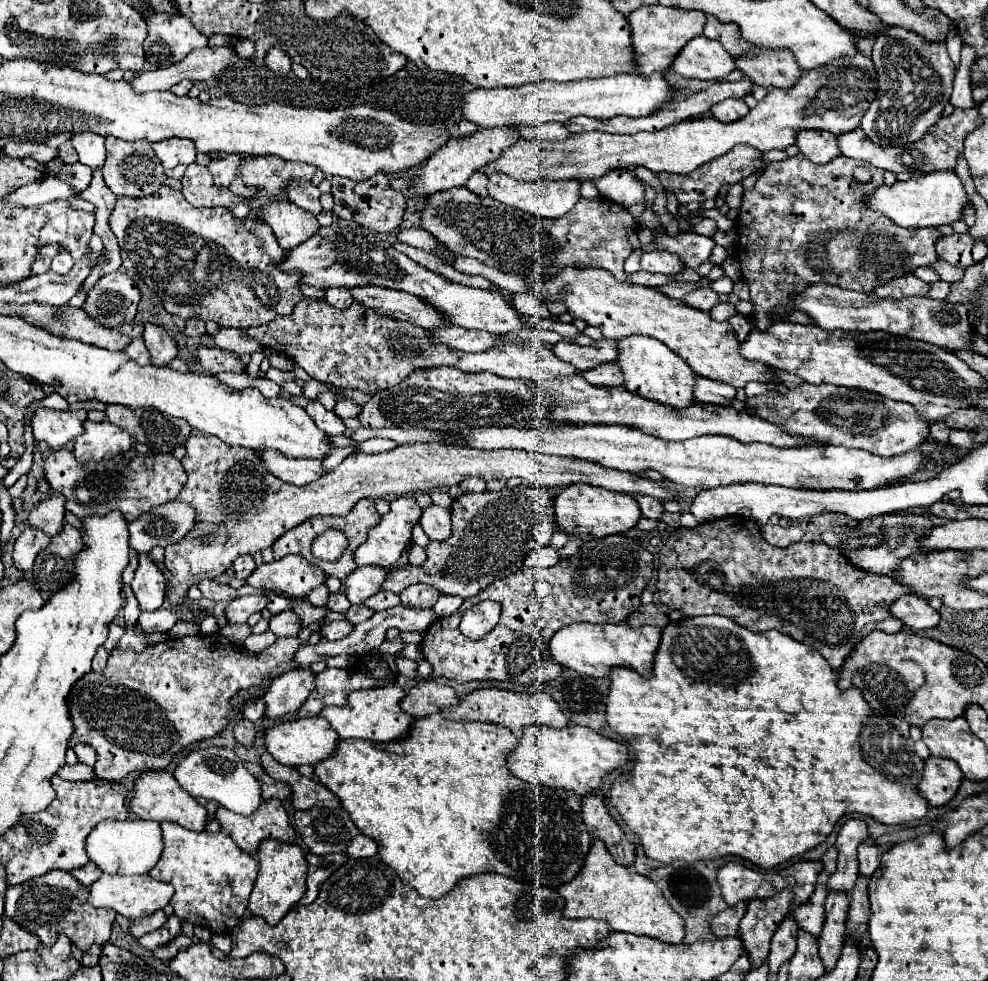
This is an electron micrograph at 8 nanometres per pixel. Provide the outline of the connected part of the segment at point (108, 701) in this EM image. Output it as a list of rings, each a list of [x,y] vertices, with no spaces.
[[[215,633],[169,639],[165,643],[147,647],[143,653],[111,651],[105,671],[87,673],[77,681],[69,695],[69,711],[75,725],[71,747],[77,743],[95,747],[97,763],[93,771],[105,781],[123,781],[133,773],[163,771],[187,745],[215,737],[239,715],[239,709],[231,705],[231,699],[237,693],[249,691],[251,687],[267,689],[275,677],[299,669],[301,665],[295,661],[295,653],[303,645],[305,641],[299,637],[279,637],[261,653],[247,653],[243,647]]]

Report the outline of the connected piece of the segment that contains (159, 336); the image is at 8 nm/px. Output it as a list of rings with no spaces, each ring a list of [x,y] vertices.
[[[147,323],[145,333],[143,333],[143,341],[145,341],[145,347],[151,355],[151,365],[155,365],[155,367],[169,365],[177,357],[177,345],[167,335],[167,331],[163,327]]]

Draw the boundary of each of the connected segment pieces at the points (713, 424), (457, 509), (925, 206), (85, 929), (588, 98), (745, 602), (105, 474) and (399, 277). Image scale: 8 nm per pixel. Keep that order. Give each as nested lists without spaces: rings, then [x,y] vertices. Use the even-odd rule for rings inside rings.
[[[581,375],[563,377],[554,380],[542,381],[542,385],[536,383],[537,387],[551,397],[555,397],[556,407],[551,417],[559,421],[567,421],[571,425],[589,425],[589,423],[605,423],[605,425],[629,425],[633,429],[639,429],[643,433],[661,437],[665,441],[683,441],[697,435],[725,435],[733,437],[741,443],[767,443],[775,447],[811,447],[817,443],[805,443],[805,439],[793,439],[781,431],[775,423],[769,423],[757,415],[737,411],[733,407],[719,407],[719,405],[705,405],[695,403],[685,409],[671,409],[661,403],[653,403],[649,399],[643,399],[639,395],[629,393],[625,387],[595,387]]]
[[[519,485],[501,491],[463,493],[451,503],[453,535],[447,541],[433,541],[427,547],[427,561],[421,567],[405,565],[387,573],[383,589],[401,593],[413,583],[425,583],[445,595],[469,599],[489,583],[503,579],[523,567],[525,555],[545,547],[557,529],[553,511],[553,491],[545,487]]]
[[[933,171],[917,179],[897,181],[893,187],[881,185],[873,195],[867,197],[867,207],[879,211],[893,219],[899,227],[939,227],[953,225],[963,219],[963,209],[969,207],[971,201],[967,197],[965,185],[957,177],[955,171]]]
[[[49,871],[49,875],[43,875],[41,879],[33,879],[17,887],[9,885],[5,895],[5,915],[35,937],[41,935],[41,939],[45,939],[45,935],[49,935],[49,945],[53,941],[53,929],[65,931],[71,943],[81,951],[87,951],[93,943],[105,945],[111,937],[111,925],[115,921],[115,911],[87,905],[87,893],[81,891],[81,883],[77,883],[77,879],[73,879],[73,875],[67,871]],[[69,923],[71,927],[65,927]]]
[[[655,73],[649,77],[613,75],[605,79],[583,79],[575,83],[541,81],[509,89],[473,89],[463,95],[463,117],[479,127],[541,125],[549,121],[565,123],[577,115],[597,119],[611,119],[617,115],[641,117],[657,111],[673,93],[675,91],[669,87],[663,73]]]
[[[737,515],[729,519],[699,523],[693,529],[677,529],[659,551],[657,589],[661,603],[669,609],[679,609],[685,617],[717,613],[737,621],[741,627],[753,633],[777,629],[795,641],[817,649],[835,671],[841,669],[859,639],[871,631],[903,631],[903,623],[891,615],[889,607],[899,597],[911,593],[905,585],[895,583],[891,575],[873,575],[853,567],[849,559],[841,555],[841,551],[825,545],[817,533],[815,537],[807,533],[803,541],[781,549],[769,545],[763,539],[761,529],[753,519],[741,519]]]
[[[57,449],[45,457],[43,471],[49,487],[65,497],[65,509],[79,519],[107,515],[109,511],[117,509],[127,521],[133,521],[159,503],[175,499],[187,480],[187,473],[180,460],[171,454],[141,455],[135,451],[127,451],[119,461],[105,459],[79,463],[73,451]]]
[[[335,219],[331,227],[319,229],[317,235],[313,235],[293,251],[289,251],[285,263],[281,263],[279,267],[285,273],[301,273],[303,283],[317,289],[379,285],[379,287],[411,293],[427,301],[433,309],[441,311],[447,323],[463,329],[489,331],[489,333],[501,335],[501,333],[519,331],[527,327],[521,321],[521,317],[513,311],[513,305],[505,301],[501,295],[485,289],[453,283],[443,275],[421,267],[407,255],[395,251],[387,241],[379,239],[379,233],[369,231],[359,223],[351,223],[345,219]]]

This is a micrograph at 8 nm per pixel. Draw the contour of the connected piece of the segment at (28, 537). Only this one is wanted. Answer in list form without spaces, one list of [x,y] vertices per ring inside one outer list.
[[[25,529],[25,531],[19,535],[19,539],[15,541],[15,549],[13,549],[13,561],[15,561],[17,569],[23,571],[23,573],[31,571],[37,553],[39,553],[49,541],[51,541],[51,539],[49,539],[43,531]]]

